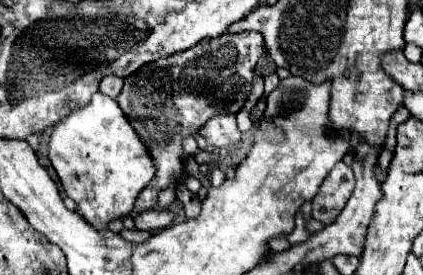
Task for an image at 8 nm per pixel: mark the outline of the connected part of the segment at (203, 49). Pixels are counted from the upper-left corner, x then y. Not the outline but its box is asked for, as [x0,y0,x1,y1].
[118,31,264,213]

